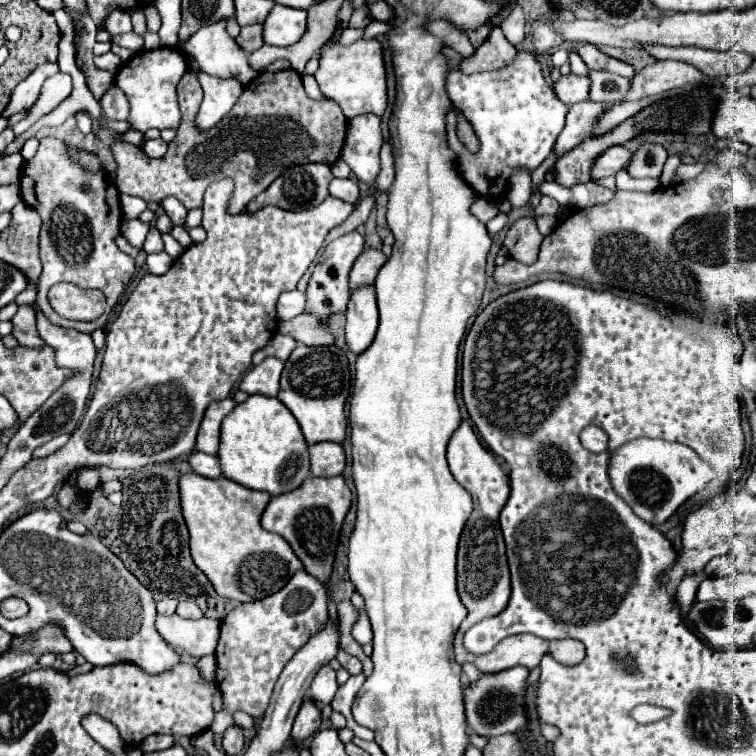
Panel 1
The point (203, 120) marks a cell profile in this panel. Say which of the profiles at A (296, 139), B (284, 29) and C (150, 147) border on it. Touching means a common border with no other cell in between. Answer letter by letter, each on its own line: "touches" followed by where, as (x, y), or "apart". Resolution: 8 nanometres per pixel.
A: touches (201, 101)
B: apart
C: apart

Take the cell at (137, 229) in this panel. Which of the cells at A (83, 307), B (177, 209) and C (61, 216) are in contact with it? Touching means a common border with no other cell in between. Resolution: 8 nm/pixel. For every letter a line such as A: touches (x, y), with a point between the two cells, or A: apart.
A: apart
B: apart
C: touches (119, 226)

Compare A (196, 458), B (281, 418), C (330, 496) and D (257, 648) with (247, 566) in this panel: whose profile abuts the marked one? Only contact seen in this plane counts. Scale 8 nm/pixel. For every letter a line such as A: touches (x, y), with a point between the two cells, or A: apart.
A: touches (205, 476)
B: touches (246, 486)
C: touches (280, 535)
D: touches (271, 594)

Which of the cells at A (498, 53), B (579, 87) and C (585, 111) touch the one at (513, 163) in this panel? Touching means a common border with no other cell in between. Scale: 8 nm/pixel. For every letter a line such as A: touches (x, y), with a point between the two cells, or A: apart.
A: touches (488, 70)
B: touches (556, 97)
C: touches (562, 129)

